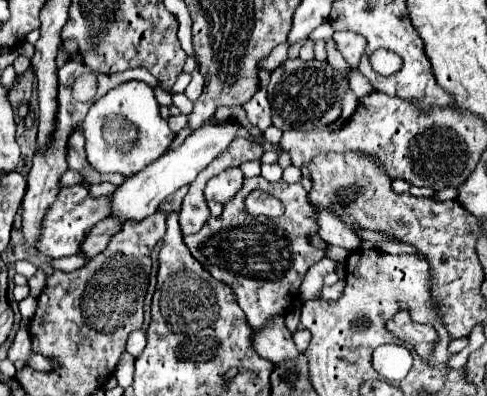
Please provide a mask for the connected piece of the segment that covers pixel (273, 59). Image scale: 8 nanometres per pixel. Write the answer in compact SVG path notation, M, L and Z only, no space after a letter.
M285 42L285 44L281 44L281 46L277 46L263 62L261 62L261 68L263 70L273 70L275 66L279 66L279 64L283 64L285 60L287 60L287 56L289 56L289 44Z

